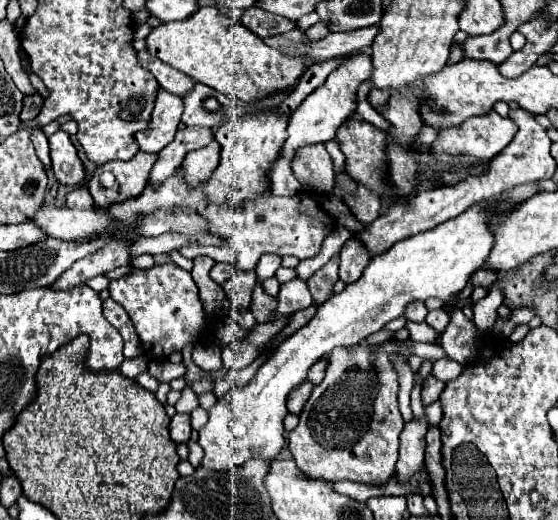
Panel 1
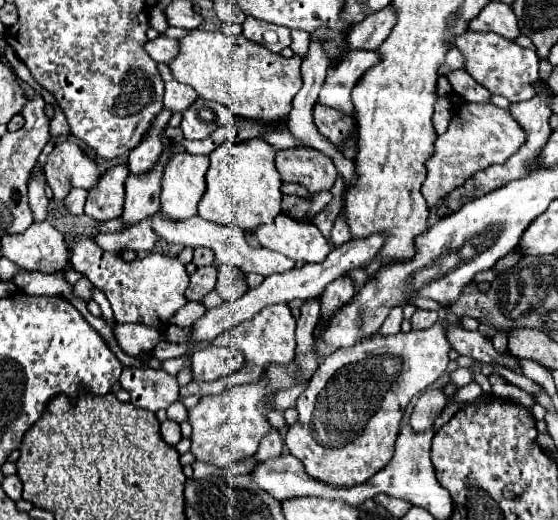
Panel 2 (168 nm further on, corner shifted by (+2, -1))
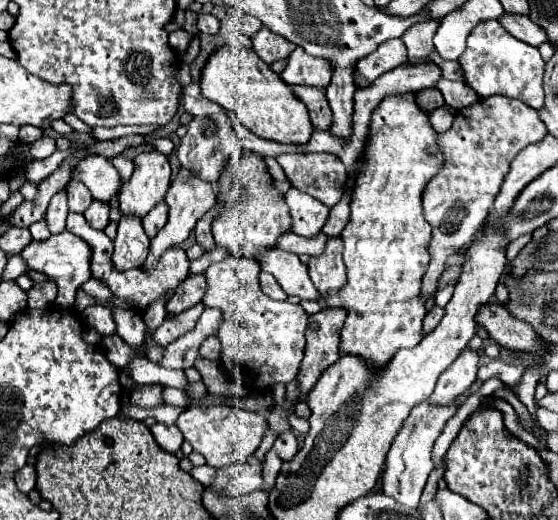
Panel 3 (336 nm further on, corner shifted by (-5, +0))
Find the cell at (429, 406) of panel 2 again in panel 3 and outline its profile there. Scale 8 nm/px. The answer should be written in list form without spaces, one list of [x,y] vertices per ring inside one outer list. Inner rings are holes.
[[[464,349],[458,361],[454,361],[454,365],[450,365],[450,369],[446,369],[438,379],[436,391],[430,395],[428,403],[432,407],[450,405],[474,383],[476,371],[478,371],[478,353]]]

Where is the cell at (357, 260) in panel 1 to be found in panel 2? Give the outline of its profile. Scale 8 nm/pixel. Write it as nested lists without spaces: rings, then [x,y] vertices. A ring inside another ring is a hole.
[[[341,276],[335,282],[331,282],[321,294],[321,318],[331,318],[331,314],[335,314],[335,310],[339,310],[339,306],[343,306],[343,302],[349,302],[353,296],[355,286],[351,278]]]

